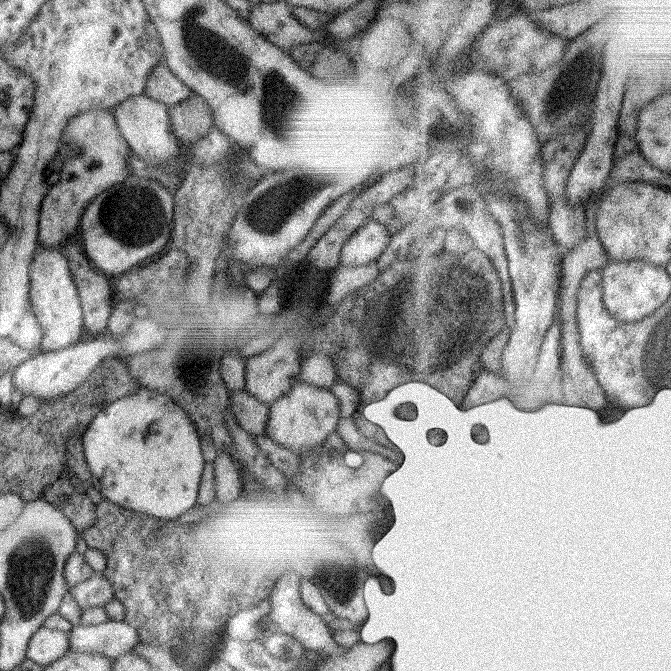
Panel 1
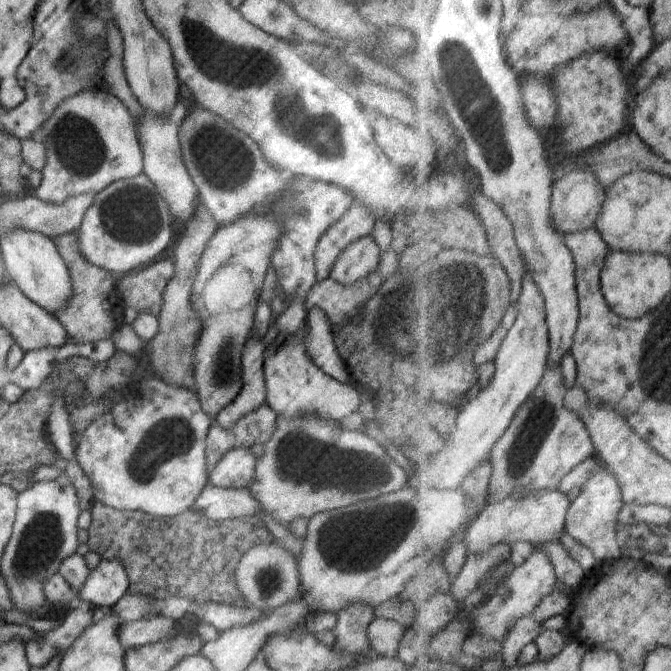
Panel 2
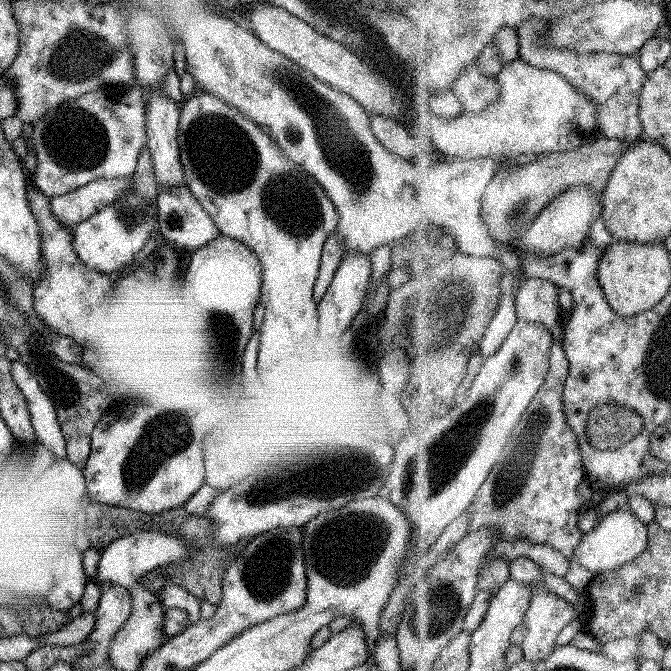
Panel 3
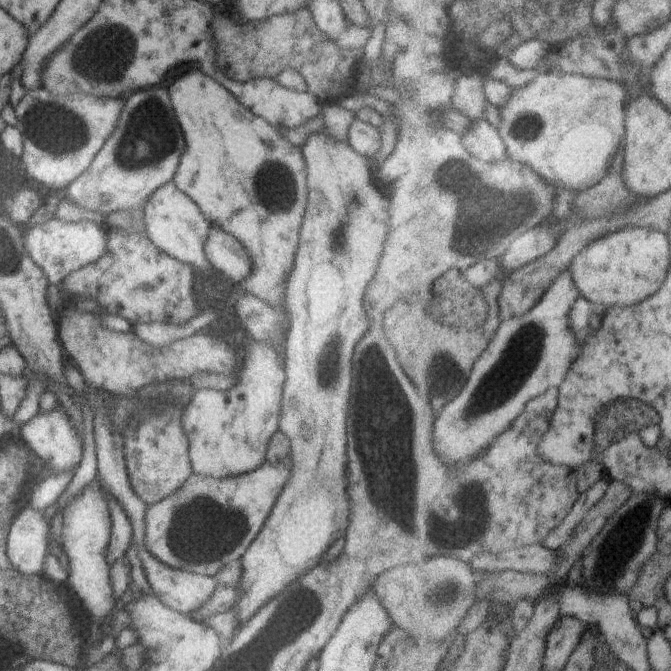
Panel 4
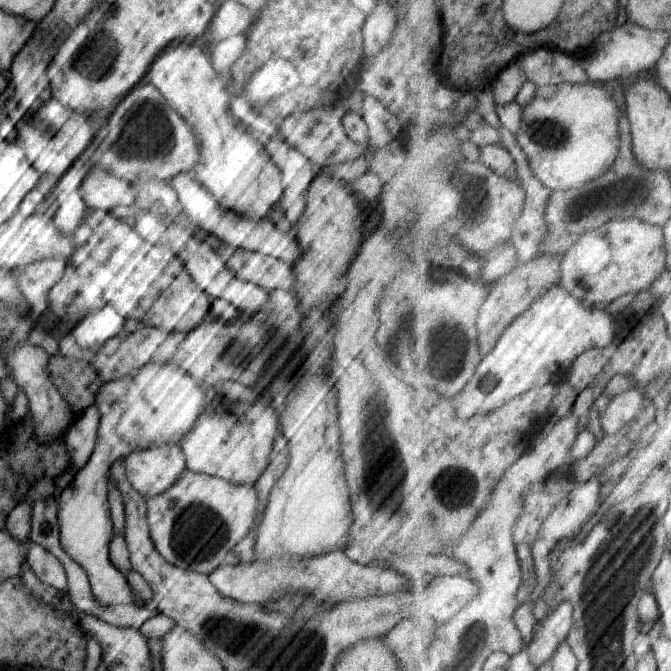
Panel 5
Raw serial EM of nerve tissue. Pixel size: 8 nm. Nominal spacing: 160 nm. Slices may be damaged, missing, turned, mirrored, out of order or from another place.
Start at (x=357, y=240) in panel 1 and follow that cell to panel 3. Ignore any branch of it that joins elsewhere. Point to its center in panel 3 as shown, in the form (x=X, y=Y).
(x=318, y=461)

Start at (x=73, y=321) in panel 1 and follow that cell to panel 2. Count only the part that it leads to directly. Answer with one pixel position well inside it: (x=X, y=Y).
(x=32, y=262)

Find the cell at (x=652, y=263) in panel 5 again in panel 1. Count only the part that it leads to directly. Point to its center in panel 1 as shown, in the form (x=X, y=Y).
(x=636, y=290)

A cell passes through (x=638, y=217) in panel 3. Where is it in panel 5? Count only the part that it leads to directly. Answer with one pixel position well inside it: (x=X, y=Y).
(x=662, y=133)

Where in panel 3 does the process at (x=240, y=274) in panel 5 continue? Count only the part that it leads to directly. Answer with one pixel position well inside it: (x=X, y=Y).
(x=181, y=220)

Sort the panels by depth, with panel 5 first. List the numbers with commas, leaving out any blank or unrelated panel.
5, 4, 3, 2, 1

